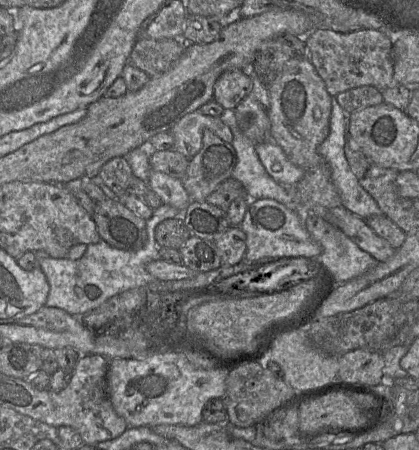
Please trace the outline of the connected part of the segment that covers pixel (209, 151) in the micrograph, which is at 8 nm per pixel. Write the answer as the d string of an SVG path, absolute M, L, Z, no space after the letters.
M207 131L202 148L190 158L182 177L190 202L204 202L226 179L231 177L237 163L233 145Z

